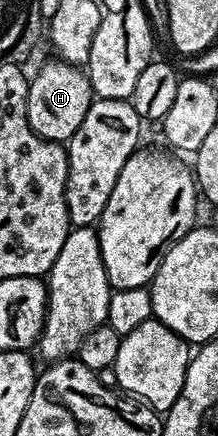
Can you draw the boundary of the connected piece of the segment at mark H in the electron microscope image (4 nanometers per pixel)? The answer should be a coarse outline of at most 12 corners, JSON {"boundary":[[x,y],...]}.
{"boundary":[[51,58],[29,80],[28,125],[65,144],[92,102],[89,74]]}

